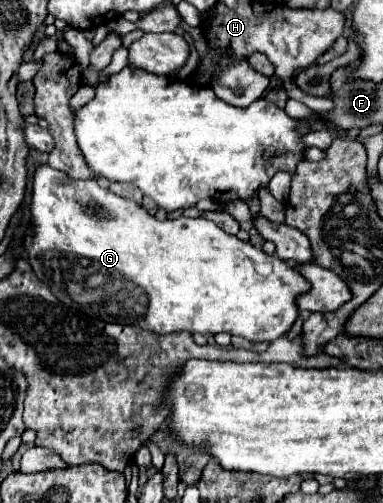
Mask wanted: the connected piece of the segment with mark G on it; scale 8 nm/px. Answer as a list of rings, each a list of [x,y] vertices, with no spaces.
[[[48,164],[40,166],[36,170],[36,174],[34,174],[34,192],[32,192],[30,210],[32,210],[34,236],[28,234],[28,238],[22,240],[22,250],[26,252],[36,276],[42,282],[48,282],[48,286],[52,286],[52,292],[66,306],[72,306],[74,310],[78,306],[88,316],[100,318],[104,322],[120,322],[120,324],[140,326],[144,330],[152,330],[152,332],[158,332],[158,334],[168,334],[168,332],[176,332],[176,330],[188,330],[188,332],[200,332],[200,334],[228,332],[228,334],[242,336],[242,338],[252,340],[252,342],[272,342],[272,340],[280,338],[282,334],[286,334],[292,328],[292,324],[300,316],[296,300],[310,290],[308,280],[294,268],[294,264],[284,262],[274,254],[266,254],[262,250],[256,250],[250,242],[242,242],[236,236],[224,234],[224,230],[220,230],[214,222],[210,222],[206,218],[180,216],[180,218],[174,218],[174,220],[170,220],[170,218],[168,220],[158,220],[142,204],[112,194],[108,188],[100,186],[98,180],[72,180],[64,172],[52,170]]]

